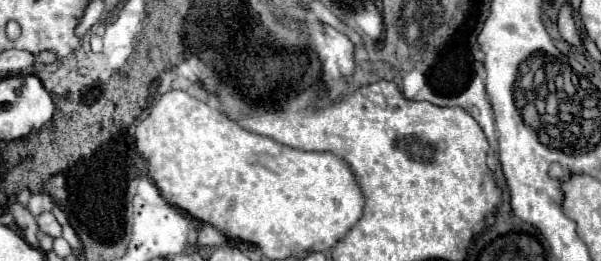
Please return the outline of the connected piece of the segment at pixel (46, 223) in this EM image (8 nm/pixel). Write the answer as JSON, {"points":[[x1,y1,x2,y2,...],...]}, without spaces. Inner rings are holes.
{"points":[[45,211,37,217,37,223,39,223,39,229,51,237,61,237,61,225,57,223,55,215,51,211]]}

